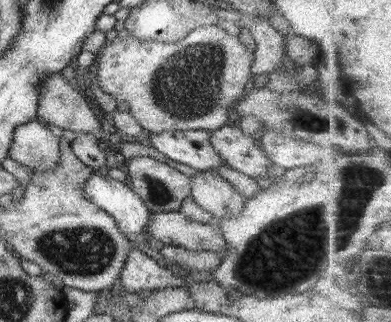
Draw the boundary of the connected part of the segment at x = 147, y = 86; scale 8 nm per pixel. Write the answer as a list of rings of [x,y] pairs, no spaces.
[[[202,26],[189,32],[176,43],[156,40],[136,40],[128,37],[102,45],[98,53],[96,83],[116,102],[126,102],[128,112],[138,122],[142,131],[157,134],[161,131],[204,130],[211,132],[232,121],[229,113],[231,103],[244,92],[244,85],[251,77],[249,67],[253,51],[246,48],[238,37],[228,35],[218,26]]]

